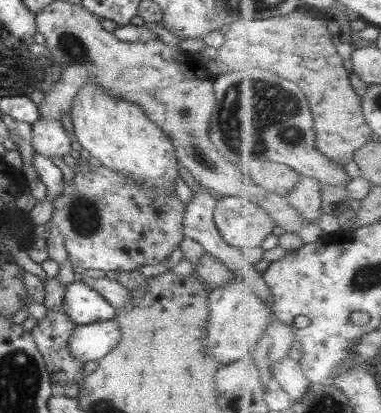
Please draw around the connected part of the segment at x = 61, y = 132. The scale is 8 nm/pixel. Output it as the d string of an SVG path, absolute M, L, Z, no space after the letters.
M38 117L31 124L31 146L38 160L70 152L71 139L59 120Z

